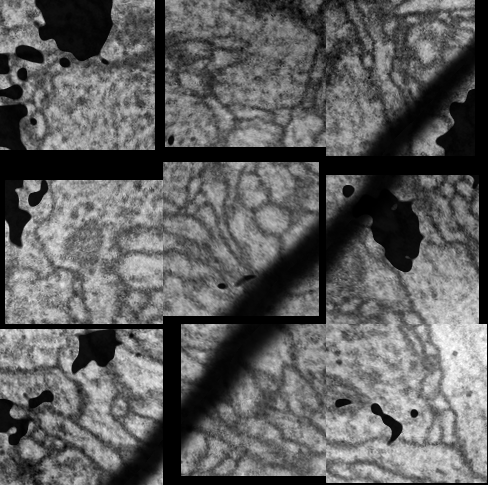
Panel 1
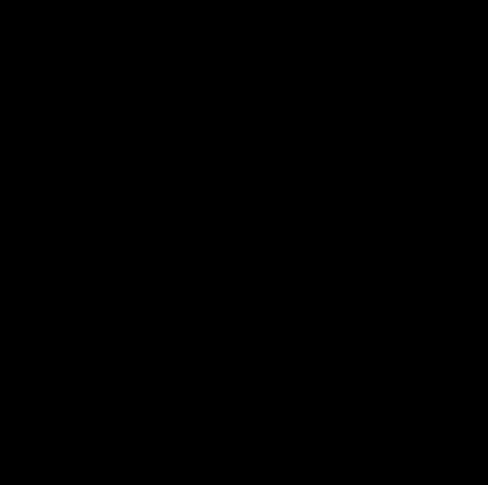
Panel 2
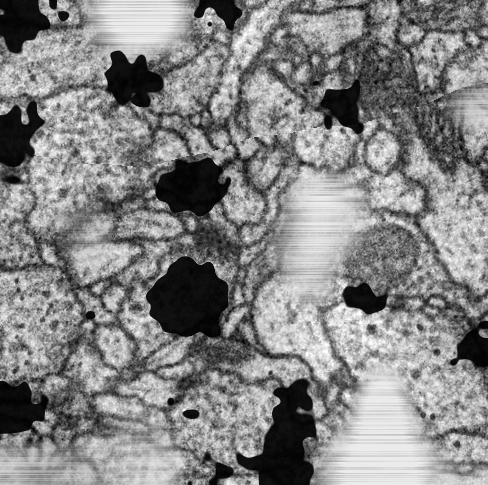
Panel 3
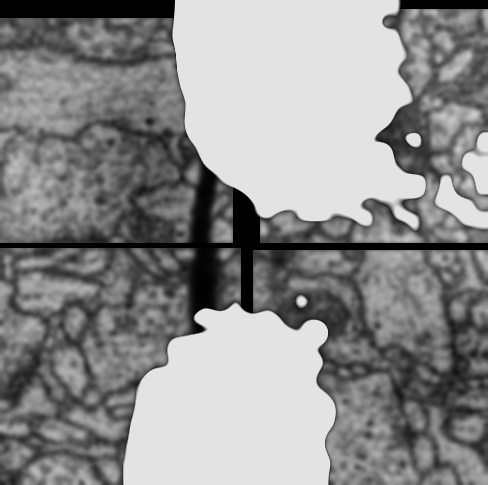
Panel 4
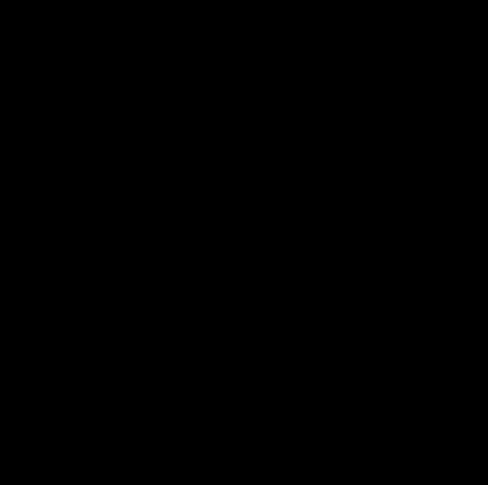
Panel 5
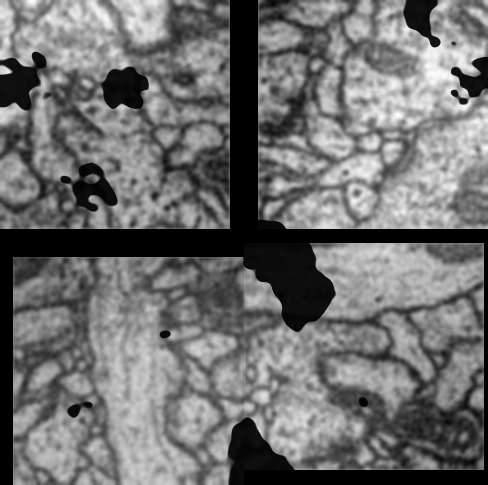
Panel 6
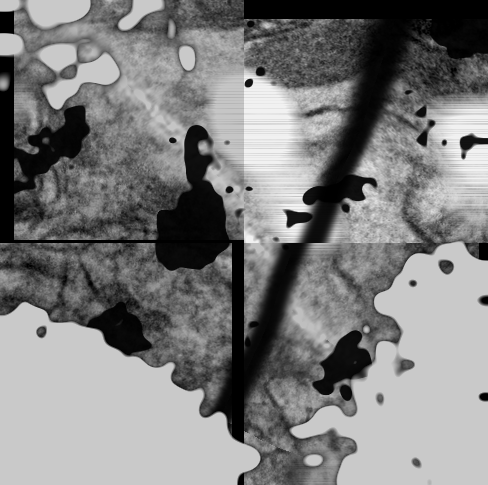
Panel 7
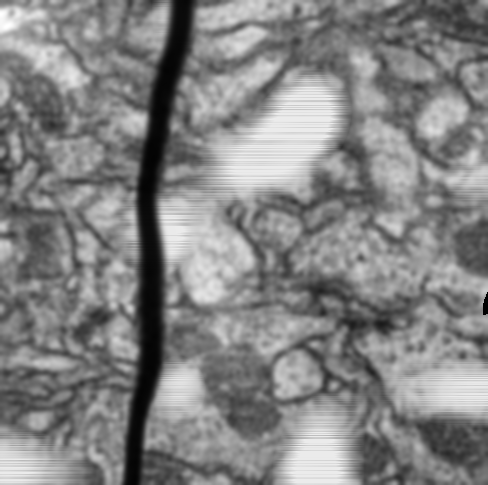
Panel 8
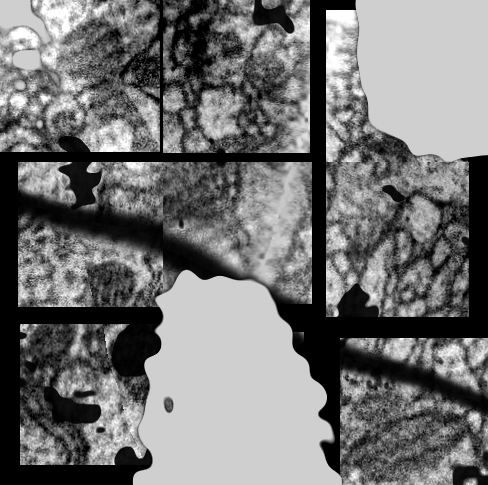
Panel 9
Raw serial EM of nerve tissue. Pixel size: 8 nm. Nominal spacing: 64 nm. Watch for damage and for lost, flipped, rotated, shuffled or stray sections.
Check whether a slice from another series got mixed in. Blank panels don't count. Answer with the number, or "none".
9

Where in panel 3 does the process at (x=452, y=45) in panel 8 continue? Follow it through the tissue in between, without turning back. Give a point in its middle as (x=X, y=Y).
(x=430, y=58)

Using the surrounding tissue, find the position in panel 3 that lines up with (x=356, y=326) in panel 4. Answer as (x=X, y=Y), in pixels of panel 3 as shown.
(x=426, y=260)

